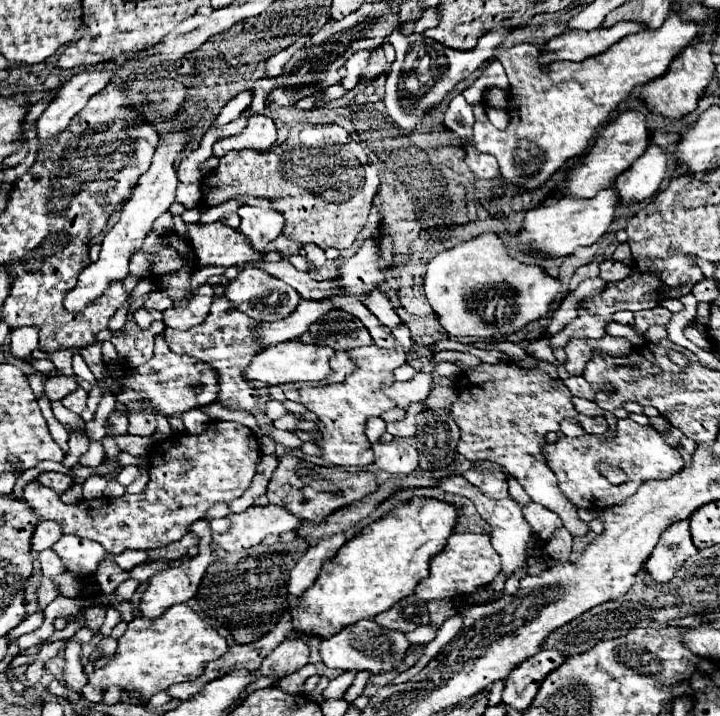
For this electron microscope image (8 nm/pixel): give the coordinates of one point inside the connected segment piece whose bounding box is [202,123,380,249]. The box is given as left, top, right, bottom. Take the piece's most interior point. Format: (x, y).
(324, 187)

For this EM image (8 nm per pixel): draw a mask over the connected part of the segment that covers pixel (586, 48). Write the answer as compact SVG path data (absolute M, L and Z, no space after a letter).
M620 21L614 27L598 27L592 31L582 31L582 29L570 29L564 31L558 37L552 37L544 49L540 63L550 65L554 61L582 61L586 57L604 53L608 47L618 43L622 37L630 33L638 33L648 29L644 23L630 23L630 21Z

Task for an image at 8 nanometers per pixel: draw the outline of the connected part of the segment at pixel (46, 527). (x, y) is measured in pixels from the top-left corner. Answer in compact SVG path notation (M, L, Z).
M42 519L32 535L32 549L34 551L44 551L50 549L60 537L64 535L62 523L54 519Z

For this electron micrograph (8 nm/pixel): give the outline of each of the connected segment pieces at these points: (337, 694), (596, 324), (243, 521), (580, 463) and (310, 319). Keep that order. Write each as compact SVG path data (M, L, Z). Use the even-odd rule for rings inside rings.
M344 671L342 675L330 681L330 685L322 691L322 697L324 699L344 699L344 693L352 685L354 677L356 677L356 671Z
M584 311L584 313L580 313L574 321L570 321L560 333L556 333L556 335L552 337L550 345L552 345L552 349L564 347L564 345L568 343L568 339L572 339L572 337L600 339L600 337L604 337L604 333L606 333L606 325L608 325L608 321L606 321L604 317Z
M280 505L251 506L242 513L231 514L230 531L212 535L212 541L228 553L238 553L258 545L266 535L294 531L304 521Z
M618 419L616 423L616 435L610 435L608 431L602 435L588 435L582 437L560 437L556 443L542 447L544 455L548 459L550 469L558 477L558 485L562 493L582 509L590 509L594 513L604 511L606 507L618 505L626 501L630 495L638 491L638 487L650 479L668 479L674 473L678 473L684 467L684 461L680 457L680 451L672 445L668 445L662 435L650 427L650 425L638 425L632 419ZM600 463L610 463L614 467L620 467L628 481L620 485L612 485L600 471Z
M302 299L298 309L286 319L272 321L272 323L260 323L256 331L258 341L266 347L266 345L282 343L282 341L300 339L302 333L306 333L314 321L318 321L322 315L326 315L332 309L334 309L332 299L318 299L318 301Z

